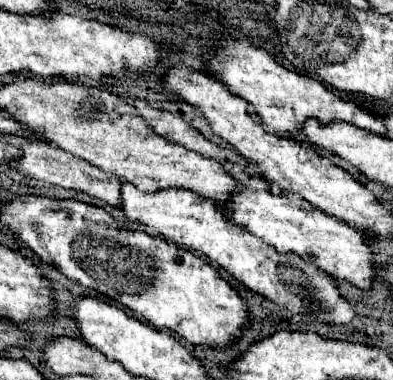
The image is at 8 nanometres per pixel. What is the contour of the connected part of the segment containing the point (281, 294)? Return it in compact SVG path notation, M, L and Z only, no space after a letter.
M122 180L120 188L120 210L130 222L146 224L150 232L162 234L166 242L208 256L252 292L274 300L276 304L288 308L294 314L318 308L330 316L328 322L344 324L354 318L354 310L340 298L340 292L332 286L328 274L324 274L314 264L304 262L296 254L280 254L272 250L270 246L266 246L266 242L248 234L244 228L236 226L230 218L220 214L220 210L214 208L212 200L200 198L200 194L190 190L140 192L126 180Z

